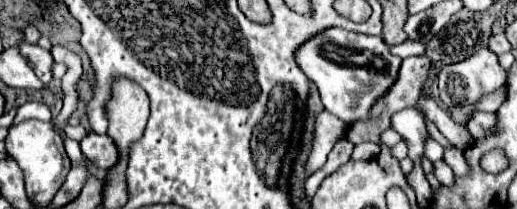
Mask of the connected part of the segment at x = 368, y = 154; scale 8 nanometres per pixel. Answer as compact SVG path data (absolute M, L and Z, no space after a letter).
M367 142L367 144L357 144L353 148L353 154L351 154L351 160L371 160L379 154L379 146L373 144L373 142Z

